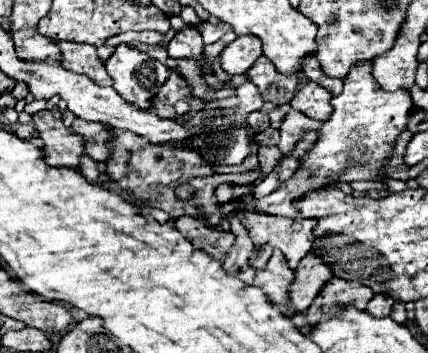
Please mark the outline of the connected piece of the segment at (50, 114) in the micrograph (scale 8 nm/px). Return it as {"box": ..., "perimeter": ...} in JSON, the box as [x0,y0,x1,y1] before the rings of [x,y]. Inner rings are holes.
{"box":[33,109,85,171],"perimeter":[[[43,109],[33,115],[37,135],[45,141],[45,157],[51,167],[69,167],[79,171],[85,139],[63,125],[59,109]]]}

